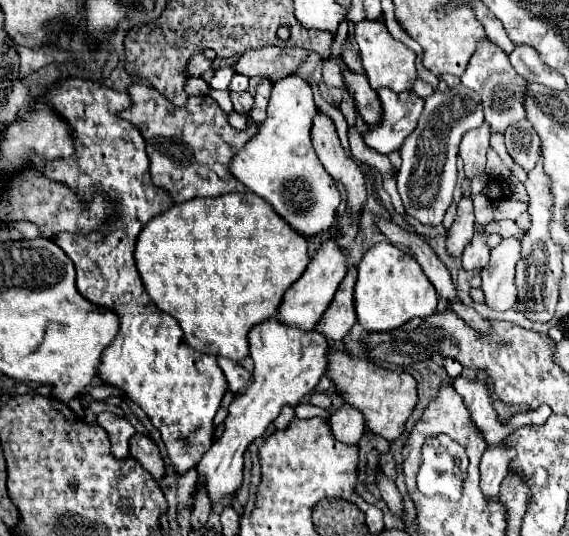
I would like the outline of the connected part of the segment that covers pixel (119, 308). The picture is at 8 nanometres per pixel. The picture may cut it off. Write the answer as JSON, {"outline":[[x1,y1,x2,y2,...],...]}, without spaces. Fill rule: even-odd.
{"outline":[[79,77,59,79,57,83,49,85,37,99,43,101,45,105,49,105,55,113,59,113,69,123,69,129,73,133,75,153,71,157,63,157,63,159,45,159,43,175,53,181,69,185,85,201,89,201,93,197,93,193,99,193,99,191,119,193,117,203,119,203,121,213,117,213,117,217,111,219,99,233,91,233,87,237,61,233,55,239,55,243,75,263,77,291,93,305,107,307,107,309,115,311,119,317,119,333,117,333,115,341,103,351,103,357,101,357,101,365,99,365,101,381,111,387,121,389,133,403,137,403,147,413,151,423,161,433,161,439,167,447,167,453,169,453,169,459,171,459,175,471,181,475,181,473,187,473,189,469,193,469,199,463,199,459,203,457,203,453,213,443,213,417,221,405,223,393,227,391,227,379,225,379,223,371,219,369,217,359,213,355,199,353,187,345,179,323,171,315,161,313,157,309,157,305,147,295,147,291,141,283,141,277,137,273,135,259,133,259,137,235,151,217,159,215,159,209,163,213,165,209,169,209,173,205,173,201,171,201,171,197,167,197,167,191,157,189,151,181,145,141,143,141,139,129,117,115,121,111,121,107,127,107,125,95,127,93,113,91,113,89,105,87,103,83,85,81]]}

